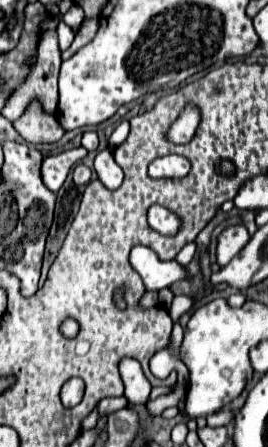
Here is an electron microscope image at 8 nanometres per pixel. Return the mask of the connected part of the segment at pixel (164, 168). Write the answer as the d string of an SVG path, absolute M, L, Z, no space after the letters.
M177 154L163 156L151 162L149 176L151 178L183 178L191 170L191 164L187 158L181 158Z

